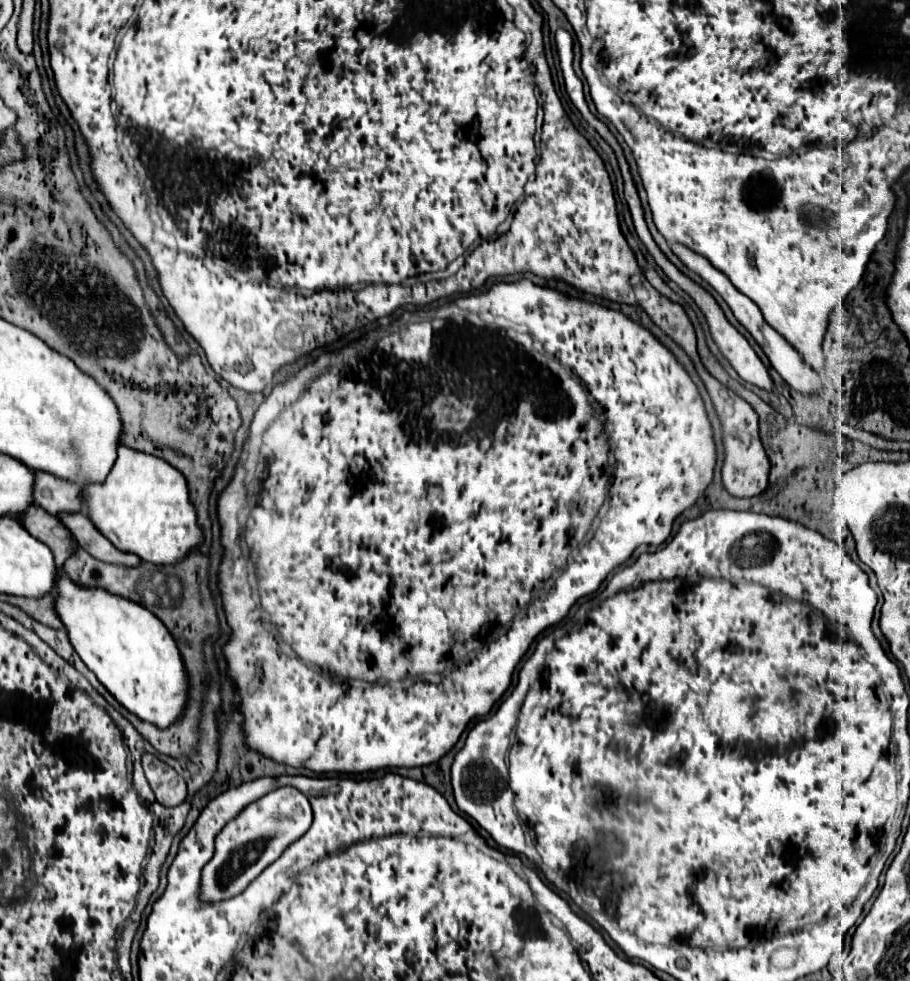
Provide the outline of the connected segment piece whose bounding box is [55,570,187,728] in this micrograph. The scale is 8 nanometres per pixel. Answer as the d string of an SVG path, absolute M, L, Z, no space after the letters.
M65 570L57 576L55 592L55 612L67 630L71 646L117 702L159 728L177 722L187 702L187 676L177 644L163 622L143 604L111 594L105 588L75 584Z

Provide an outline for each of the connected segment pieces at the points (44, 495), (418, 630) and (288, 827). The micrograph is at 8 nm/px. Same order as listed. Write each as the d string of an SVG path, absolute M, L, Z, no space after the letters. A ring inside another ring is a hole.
M41 470L33 474L35 474L33 500L43 510L47 510L53 516L57 516L59 512L83 512L81 488L77 484Z
M521 278L521 280L515 280L515 282L497 282L497 284L493 284L486 292L463 296L463 298L459 298L457 302L452 302L447 304L447 306L429 310L423 309L405 312L403 315L406 317L406 326L403 326L399 332L387 334L387 336L383 336L383 338L371 336L369 340L367 340L367 338L353 340L349 346L343 348L341 356L337 356L339 351L325 353L317 358L315 362L301 369L295 376L274 386L272 393L255 412L249 428L249 435L246 442L250 442L250 446L260 445L263 437L261 454L265 456L265 468L267 468L267 472L265 472L265 478L263 478L263 492L261 492L259 506L257 506L261 512L249 514L249 518L247 518L247 522L245 522L245 532L243 532L243 536L245 536L245 542L247 542L247 548L249 548L249 558L251 558L251 562L253 562L253 566L255 566L257 592L259 592L261 608L263 608L263 612L269 614L269 622L271 622L273 626L277 626L277 632L281 634L283 642L289 642L289 644L293 646L297 658L299 658L303 664L297 662L297 658L287 658L287 656L277 654L277 642L275 642L275 638L265 630L265 626L269 626L269 624L261 622L261 612L255 608L253 596L249 596L249 594L251 594L251 588L249 588L249 582L247 582L247 564L245 564L245 562L243 562L243 564L241 564L241 562L235 562L235 558L233 558L233 546L239 546L239 538L241 538L241 530L243 530L243 528L237 524L237 512L239 512L239 510L245 506L245 502L247 502L247 498L245 498L245 484L243 484L245 472L243 472L241 466L235 468L235 474L233 474L231 482L225 486L225 490L223 490L223 492L219 494L219 498L217 498L217 514L219 514L219 526L221 526L221 546L223 546L223 558L221 558L221 564L219 564L219 584L217 584L217 586L219 586L221 600L223 600L223 610L225 610L225 616L227 616L227 624L229 624L229 628L231 628L231 638L229 638L229 642L223 646L223 654L225 654L225 660L227 660L227 676L233 680L233 684L235 684L235 688L237 688L237 694L241 696L239 710L241 710L241 716L243 716L241 730L243 730L245 744L247 744L249 748L253 748L255 752L263 754L265 758L273 760L273 762L287 764L287 766L293 766L293 768L307 768L307 770L319 772L319 774L325 774L325 772L363 774L363 772L373 772L373 770L381 770L381 768L417 768L417 766L429 766L429 764L433 764L433 762L439 762L439 760L455 746L455 742L459 740L459 736L463 734L463 730L467 728L467 724L469 724L473 718L485 716L485 714L493 708L493 704L503 696L503 692L505 692L505 690L509 688L509 684L511 684L511 676L513 676L515 666L519 664L519 660L523 658L523 654L529 650L531 642L533 642L545 628L555 626L557 622L561 622L563 616L567 614L567 610L571 610L571 606L573 606L581 596L593 594L593 592L601 586L601 582L607 578L607 574L609 574L611 570L615 570L619 564L627 562L627 560L631 558L631 554L633 554L639 546L643 546L643 544L647 544L647 546L659 546L661 542L667 540L667 536L671 534L671 526L673 526L675 518L677 518L681 512L685 512L687 508L691 508L691 506L697 502L697 498L707 490L707 486L713 482L713 470L715 470L715 462L717 462L717 446L715 446L715 440L713 440L713 426L711 426L711 422L709 422L709 418L707 418L707 410L705 410L703 398L699 396L699 390L697 390L697 386L693 384L691 376L689 376L687 370L677 362L677 358L673 356L673 352L671 352L663 342L659 342L647 328L643 328L641 324L633 322L631 318L627 318L627 316L621 314L619 310L611 310L611 308L605 308L605 306L601 306L601 304L591 304L591 302L585 302L585 300L577 300L577 298L571 298L571 296L559 292L559 290L549 288L549 286L533 284L529 278ZM336 356L337 358L341 358L339 364L337 364L335 360ZM561 362L563 362L563 364L569 364L569 366L575 370L575 374L577 374L577 376L581 378L581 382L589 388L589 392L591 392L591 396L597 400L597 404L601 404L601 408L605 408L605 414L607 414L607 424L605 424L605 428L603 428L603 422L597 418L595 404L593 404L593 400L589 398L587 388L585 388L585 386L579 382L579 378L575 378L573 372L571 372L567 366L563 366ZM609 446L611 446L611 450L613 450L613 454L615 454L615 460L617 460L617 464L615 464L615 478L613 478L613 486L611 486L611 498L609 498L609 512L607 512L607 516L601 518L601 526L597 528L595 536L589 540L589 544L585 544L585 546L579 550L579 554L575 556L573 564L567 564L567 558L569 558L569 554L571 554L571 548L579 546L579 542L585 538L585 534L589 532L589 528L591 528L591 524L593 524L593 520L595 520L599 508L605 504L605 500L607 500L607 496L609 496L611 474L609 474L609 470L606 470L606 464L609 460L609 456L607 456L607 454L609 454ZM555 568L557 568L557 570L563 568L559 582L553 586L553 590L551 590L547 596L537 598L539 592L543 590L543 584L551 578L551 574L555 572ZM495 624L499 624L499 626L511 624L511 626L509 626L507 634L503 634L501 638L497 638L497 640L493 640L493 642L487 644L485 638L489 636L489 632L493 630ZM471 652L479 652L477 658L475 658L475 660L469 660L467 664L461 664L461 662L467 660L467 654L471 654ZM309 666L317 666L317 668L321 668L323 672L329 672L329 674L339 676L339 678L343 678L343 680L363 680L363 682L369 682L369 684L355 686L355 688L333 688L331 676L327 676L327 674L321 676L321 674L317 674L317 672L315 672L313 668L309 668ZM409 674L419 674L419 676L421 676L421 674L441 674L441 684L429 684L429 682L421 682L421 680L417 680L417 678L415 678L413 682L407 682L407 684L401 686L401 688L391 688L391 686L387 686L385 682L375 684L375 682L379 682L379 680L387 680L387 682L403 680L403 678L409 676Z
M291 786L277 788L261 796L257 802L245 806L241 814L229 820L225 828L215 836L215 854L201 872L201 902L213 904L217 900L227 900L241 894L253 878L257 878L271 862L283 854L289 844L299 840L309 830L311 822L313 812L309 800Z

